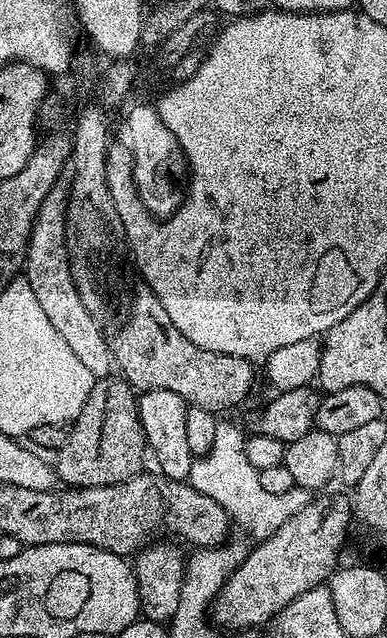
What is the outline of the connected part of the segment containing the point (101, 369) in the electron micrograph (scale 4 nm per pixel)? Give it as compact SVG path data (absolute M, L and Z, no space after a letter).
M71 160L65 163L60 171L59 177L55 181L55 185L44 195L43 203L40 205L36 213L36 219L32 225L32 233L29 238L28 252L25 255L25 265L23 268L24 278L27 279L31 289L34 290L35 297L38 298L39 305L42 306L43 313L47 314L47 321L51 322L55 331L63 337L63 341L71 348L71 353L79 358L93 375L94 380L105 379L106 376L112 374L112 350L108 338L104 337L98 323L98 318L93 316L85 309L81 302L80 291L73 279L71 269L71 257L66 241L67 227L67 209L70 193L72 191L72 183L75 179L76 166Z

